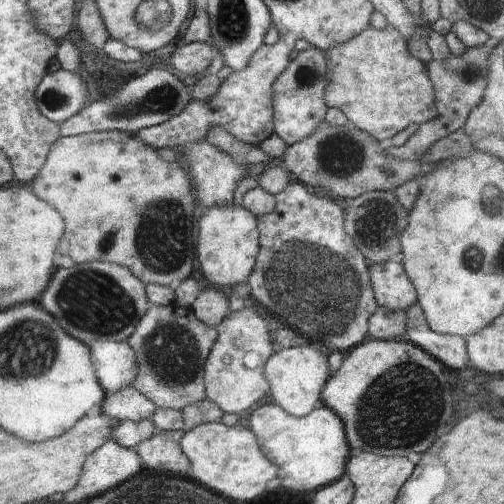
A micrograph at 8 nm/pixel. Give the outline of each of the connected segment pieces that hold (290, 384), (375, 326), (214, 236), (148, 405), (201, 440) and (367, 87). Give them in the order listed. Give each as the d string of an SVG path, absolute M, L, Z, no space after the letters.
M311 346L282 348L265 363L265 376L272 386L270 393L275 404L298 418L309 415L320 400L320 390L330 376L326 356Z
M378 306L376 314L369 319L368 337L383 341L403 338L406 333L406 313L402 310L386 310Z
M243 205L214 206L205 212L199 226L199 258L208 280L228 291L245 283L253 274L259 251L257 216Z
M134 385L108 396L103 411L114 420L140 422L156 414L159 406Z
M202 424L187 431L182 448L192 460L193 480L238 502L254 502L266 490L266 484L278 474L278 466L265 456L254 432L240 424Z
M388 25L379 30L371 26L349 43L330 48L325 55L332 69L324 90L326 104L342 110L350 123L376 140L387 144L411 122L421 125L436 118L436 89L427 65L409 51L398 28Z

